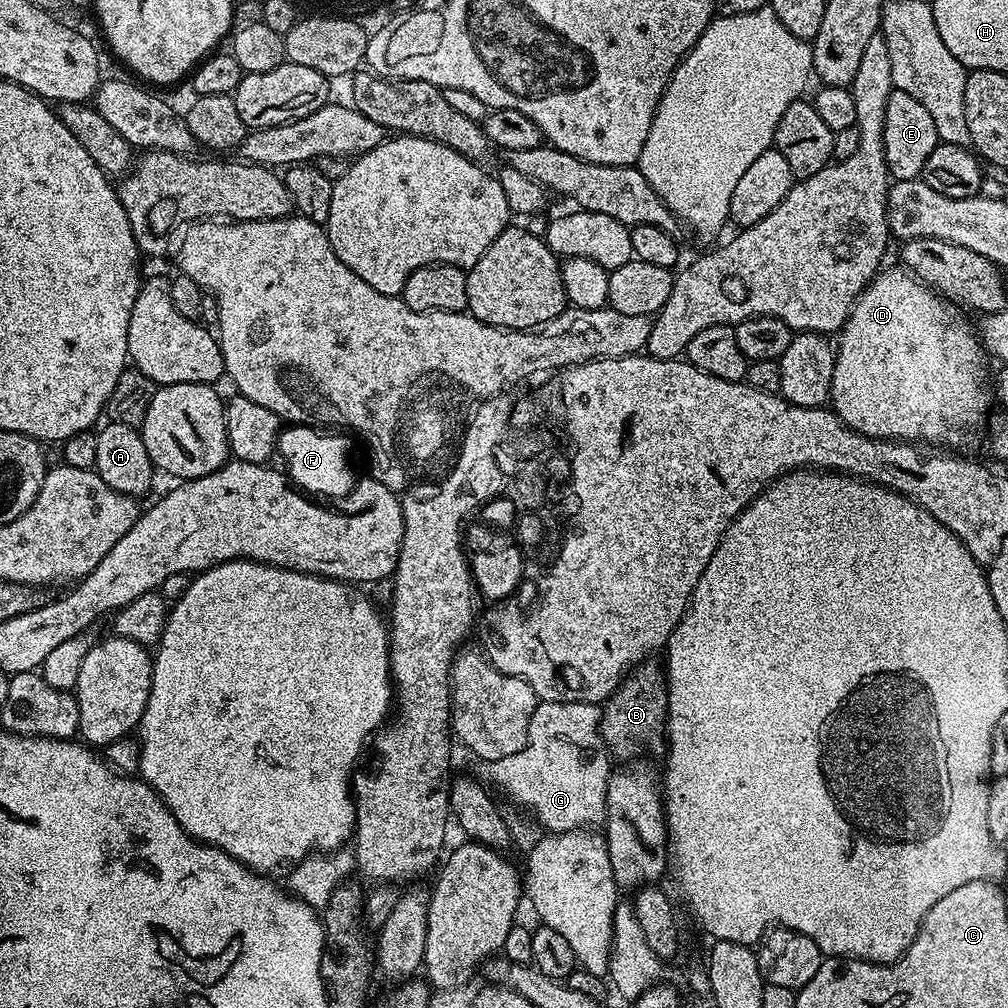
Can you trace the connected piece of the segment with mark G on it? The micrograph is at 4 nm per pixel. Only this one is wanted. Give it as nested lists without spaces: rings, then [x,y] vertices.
[[[586,702],[538,703],[530,718],[526,746],[510,757],[485,763],[483,779],[493,789],[501,788],[514,803],[529,808],[549,833],[603,825],[610,753],[600,733],[600,713],[597,705]]]

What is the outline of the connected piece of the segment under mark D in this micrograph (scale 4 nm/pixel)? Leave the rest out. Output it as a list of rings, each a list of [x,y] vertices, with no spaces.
[[[885,267],[876,273],[874,279],[865,286],[864,293],[858,297],[855,306],[850,310],[843,328],[838,333],[840,345],[835,345],[836,365],[834,366],[834,378],[832,379],[832,395],[830,407],[840,421],[850,426],[858,434],[871,436],[874,440],[903,440],[905,442],[919,442],[924,446],[948,446],[944,444],[956,444],[968,428],[972,428],[988,412],[988,407],[994,404],[994,396],[984,385],[984,379],[988,376],[988,364],[984,345],[977,333],[960,317],[961,309],[953,301],[945,299],[939,292],[933,292],[931,288],[920,283],[911,272],[903,267]]]

